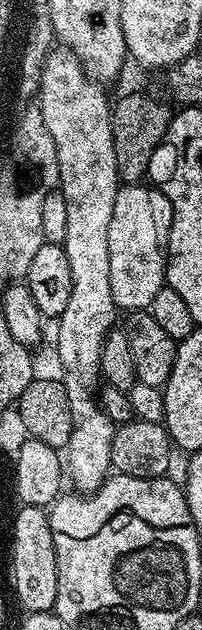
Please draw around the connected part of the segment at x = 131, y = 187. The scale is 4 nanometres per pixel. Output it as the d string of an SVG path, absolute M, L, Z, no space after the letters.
M124 184L121 185L118 196L114 196L114 216L110 216L110 292L114 296L114 304L117 311L131 312L134 310L148 310L151 307L154 296L166 285L164 268L166 265L166 242L162 237L162 222L156 219L156 202L152 199L150 191L144 187L144 184Z

